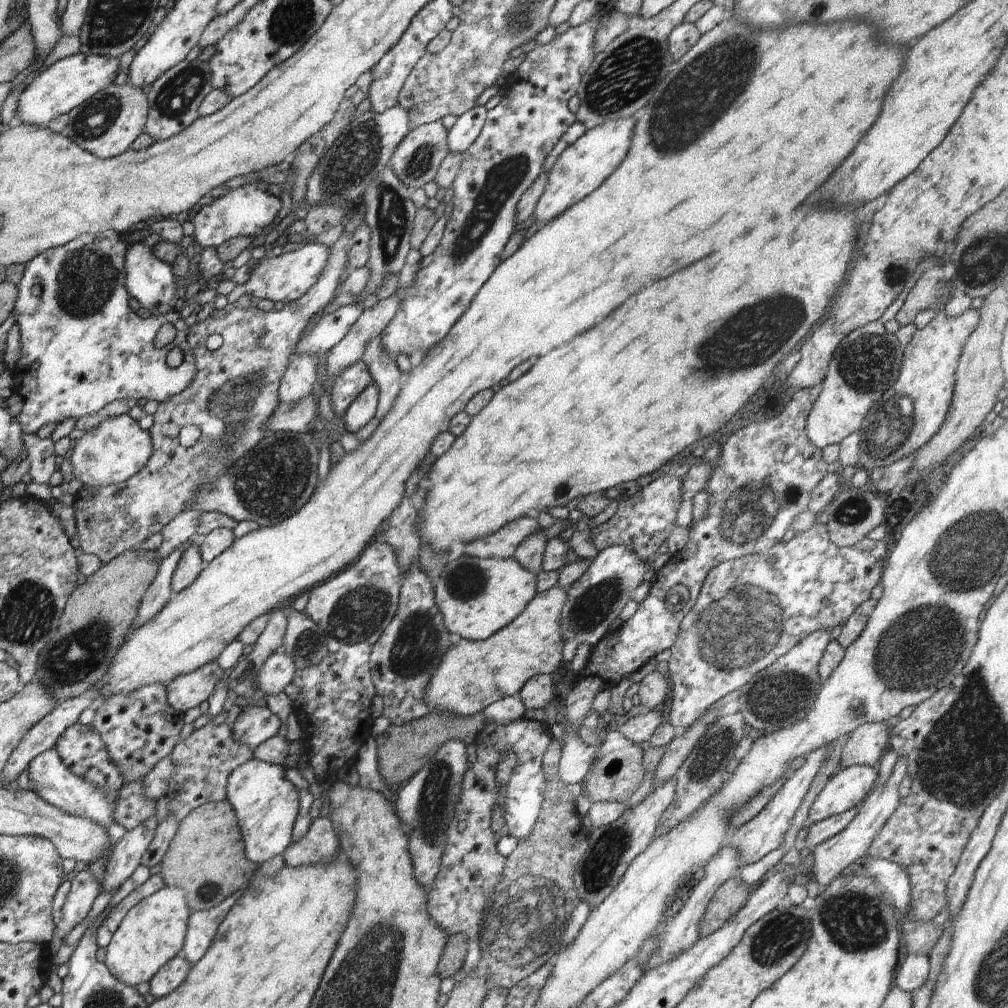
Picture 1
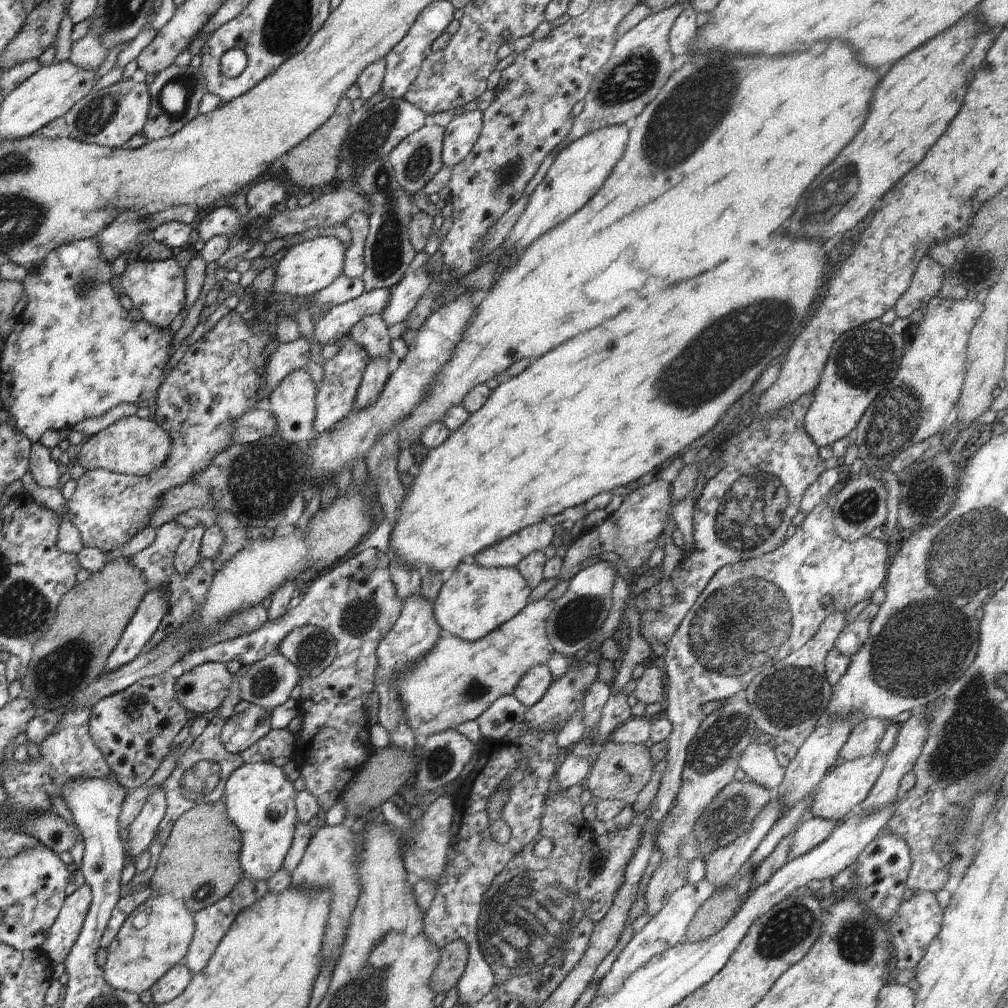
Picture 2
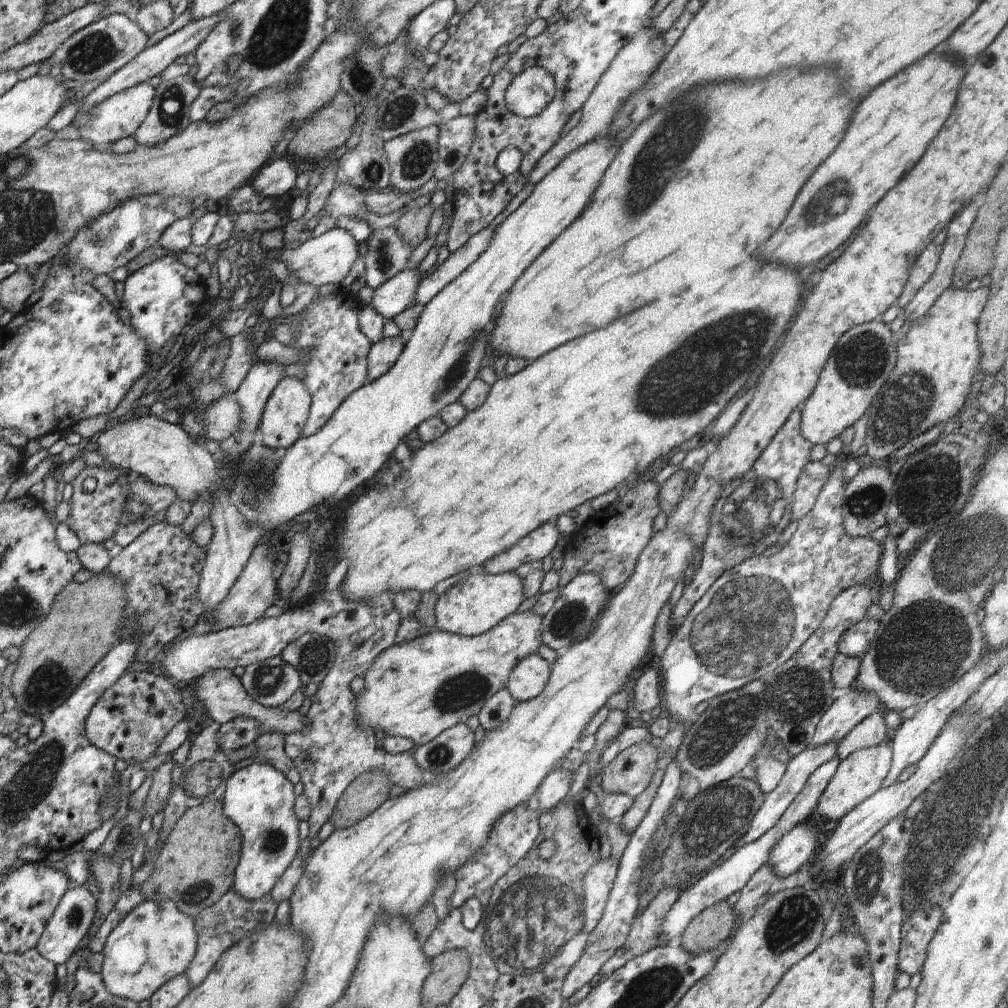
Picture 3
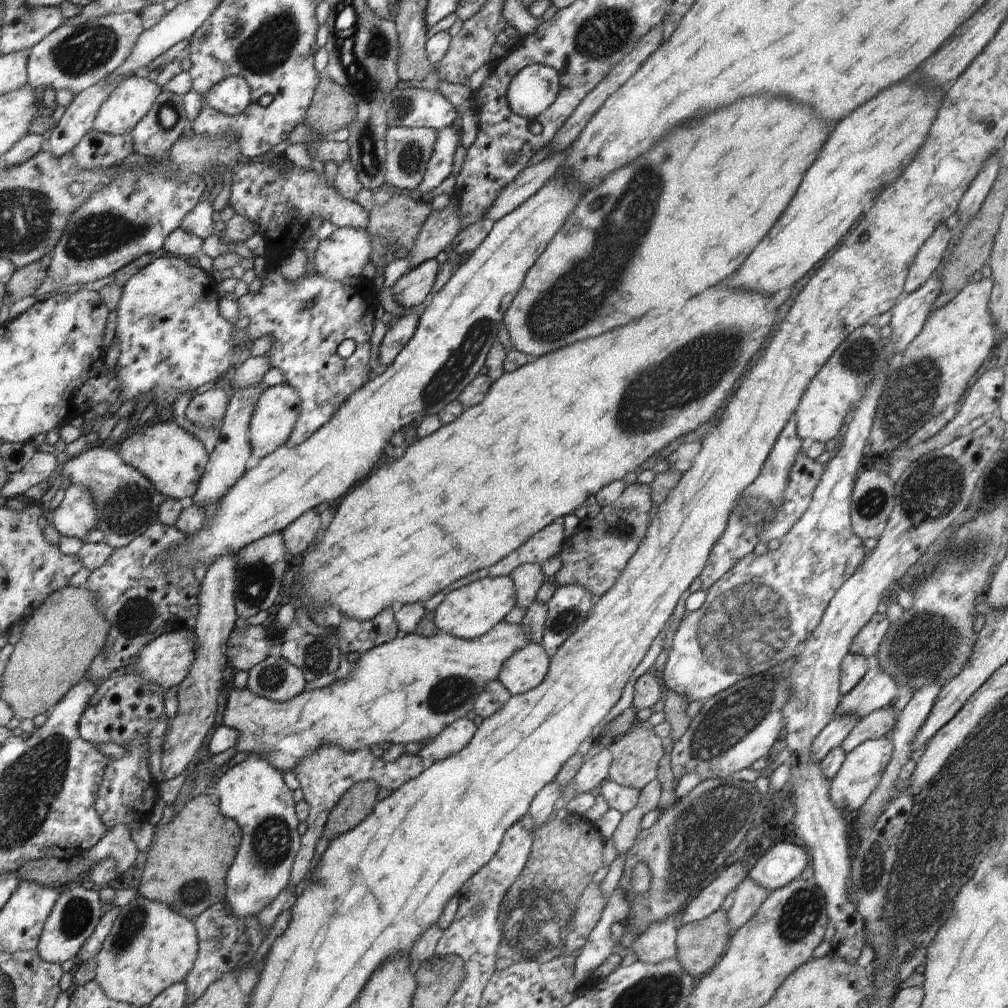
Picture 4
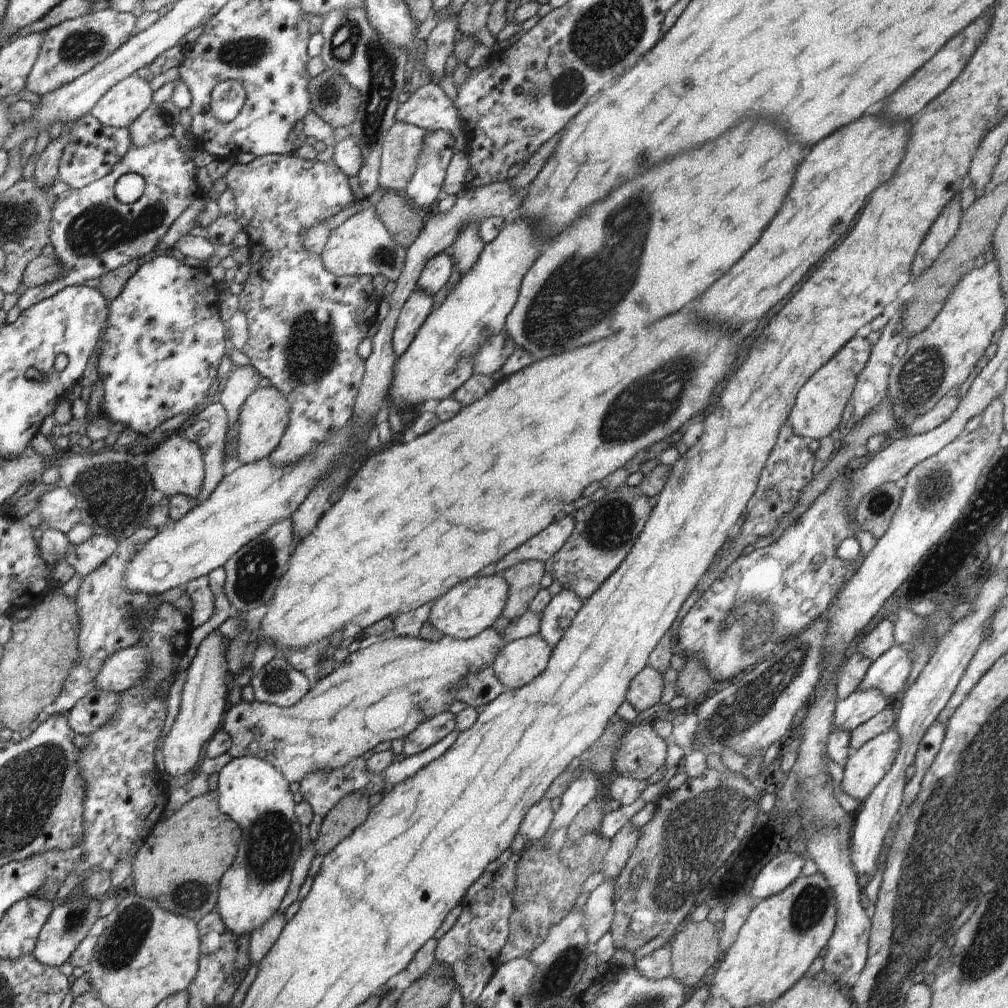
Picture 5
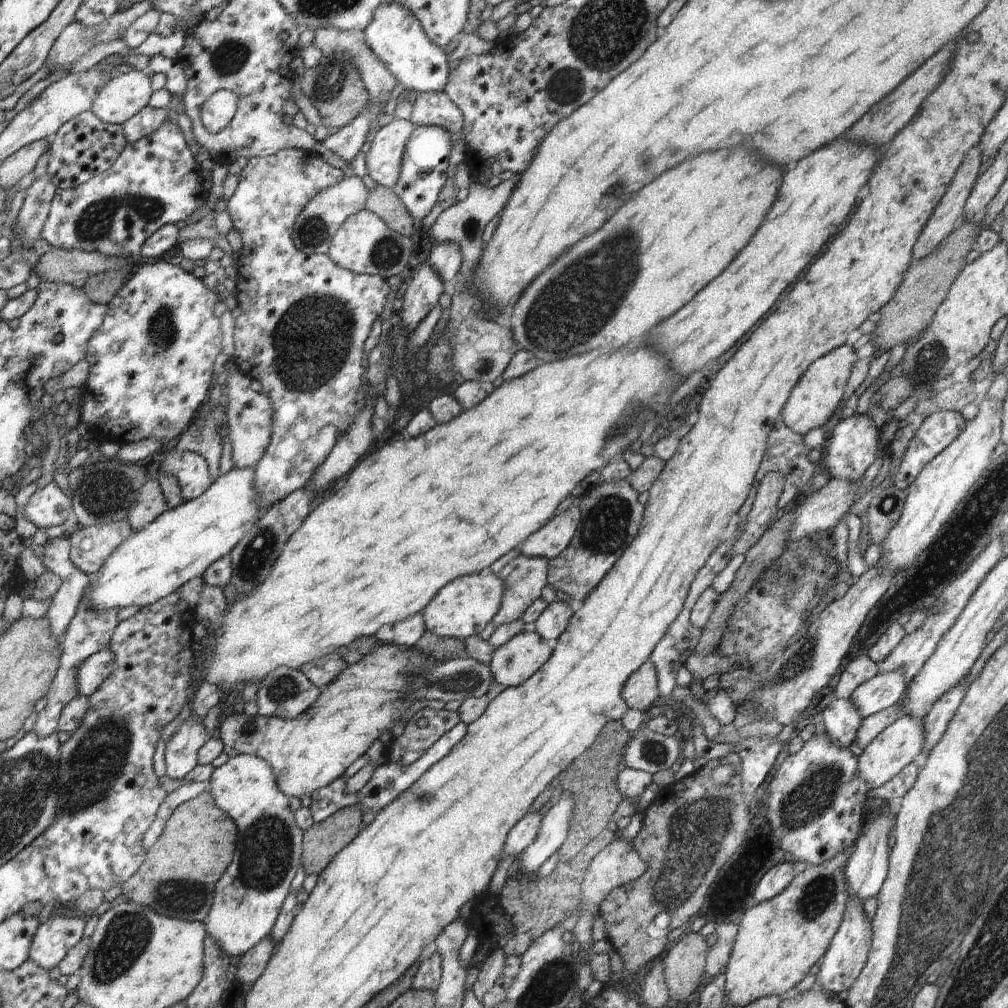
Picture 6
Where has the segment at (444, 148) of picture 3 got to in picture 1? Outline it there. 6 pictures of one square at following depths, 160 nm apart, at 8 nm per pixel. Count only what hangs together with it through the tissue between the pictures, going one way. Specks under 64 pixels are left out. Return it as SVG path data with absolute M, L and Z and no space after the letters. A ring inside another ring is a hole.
M478 105L456 119L456 124L447 131L447 145L449 152L466 152L472 143L480 136L487 117L487 108Z

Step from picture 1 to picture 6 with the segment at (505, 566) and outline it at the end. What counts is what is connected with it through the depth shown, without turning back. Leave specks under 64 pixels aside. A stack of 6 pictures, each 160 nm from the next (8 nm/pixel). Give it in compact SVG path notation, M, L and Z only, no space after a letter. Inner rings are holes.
M492 572L474 573L451 580L421 612L426 631L441 637L459 639L479 635L493 620L504 594L503 582Z

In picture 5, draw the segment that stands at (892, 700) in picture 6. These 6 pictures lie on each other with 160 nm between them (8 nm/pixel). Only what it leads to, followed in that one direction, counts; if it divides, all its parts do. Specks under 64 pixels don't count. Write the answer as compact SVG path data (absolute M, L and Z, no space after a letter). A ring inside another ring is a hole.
M879 689L857 690L844 700L837 700L833 726L851 732L886 709L890 702Z

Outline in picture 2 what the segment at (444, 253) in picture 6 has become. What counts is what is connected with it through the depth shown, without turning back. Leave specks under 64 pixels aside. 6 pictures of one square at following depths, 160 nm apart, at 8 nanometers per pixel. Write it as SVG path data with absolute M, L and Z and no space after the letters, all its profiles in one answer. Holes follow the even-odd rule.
M380 288L365 292L359 298L333 308L319 319L314 325L314 342L322 347L334 345L339 342L349 331L366 316L379 314L382 316L392 290Z

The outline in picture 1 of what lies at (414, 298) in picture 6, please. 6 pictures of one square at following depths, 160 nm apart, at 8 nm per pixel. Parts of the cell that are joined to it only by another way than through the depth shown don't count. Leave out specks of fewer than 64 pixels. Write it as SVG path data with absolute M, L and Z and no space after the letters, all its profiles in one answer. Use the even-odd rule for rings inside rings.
M370 380L370 384L356 396L356 400L354 400L353 404L350 404L344 418L342 418L348 433L358 432L375 417L378 401L379 392L377 384L374 380Z

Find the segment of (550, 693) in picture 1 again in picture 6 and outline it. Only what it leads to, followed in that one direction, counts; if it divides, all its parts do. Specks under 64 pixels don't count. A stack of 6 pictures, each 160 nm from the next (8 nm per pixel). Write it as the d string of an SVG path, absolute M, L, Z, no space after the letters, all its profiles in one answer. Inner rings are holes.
M526 629L495 649L489 669L496 682L506 687L517 687L526 682L550 658L553 644L544 640L535 630Z

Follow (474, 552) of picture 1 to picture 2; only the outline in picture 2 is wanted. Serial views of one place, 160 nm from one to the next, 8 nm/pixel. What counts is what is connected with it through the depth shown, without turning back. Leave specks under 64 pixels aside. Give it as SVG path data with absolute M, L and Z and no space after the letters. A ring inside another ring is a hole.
M542 521L478 552L475 560L485 568L516 568L532 552L544 552L554 540L553 526Z

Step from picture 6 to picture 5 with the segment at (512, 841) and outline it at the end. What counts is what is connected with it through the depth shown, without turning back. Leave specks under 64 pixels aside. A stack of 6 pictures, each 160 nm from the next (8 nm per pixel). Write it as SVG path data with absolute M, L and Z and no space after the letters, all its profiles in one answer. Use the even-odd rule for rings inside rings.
M541 799L530 811L521 823L521 833L528 843L541 841L547 838L553 822L553 811L550 799Z

